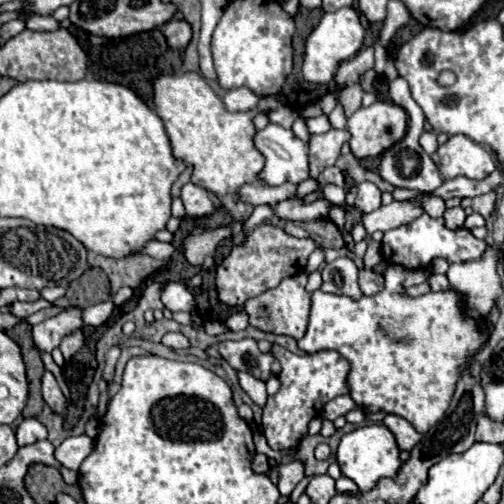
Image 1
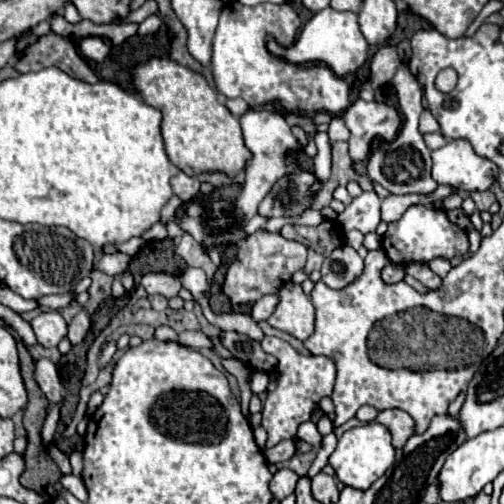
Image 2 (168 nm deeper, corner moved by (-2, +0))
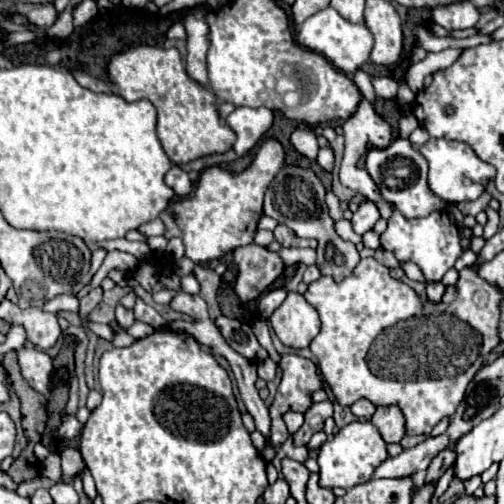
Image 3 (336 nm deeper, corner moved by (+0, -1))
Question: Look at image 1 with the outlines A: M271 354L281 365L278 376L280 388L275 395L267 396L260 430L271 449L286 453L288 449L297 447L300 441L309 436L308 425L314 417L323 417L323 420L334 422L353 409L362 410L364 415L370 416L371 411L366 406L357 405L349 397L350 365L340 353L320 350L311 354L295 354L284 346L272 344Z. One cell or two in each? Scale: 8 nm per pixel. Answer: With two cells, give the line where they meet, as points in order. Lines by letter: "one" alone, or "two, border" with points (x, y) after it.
A: two, border (348, 395), (342, 394), (332, 398), (321, 410), (321, 416)

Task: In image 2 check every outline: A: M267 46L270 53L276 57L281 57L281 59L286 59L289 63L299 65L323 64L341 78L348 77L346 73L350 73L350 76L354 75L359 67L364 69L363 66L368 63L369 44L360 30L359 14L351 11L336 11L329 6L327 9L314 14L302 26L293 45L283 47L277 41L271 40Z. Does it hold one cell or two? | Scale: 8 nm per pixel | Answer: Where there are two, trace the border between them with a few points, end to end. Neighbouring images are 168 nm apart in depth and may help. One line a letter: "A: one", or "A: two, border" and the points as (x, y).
A: one

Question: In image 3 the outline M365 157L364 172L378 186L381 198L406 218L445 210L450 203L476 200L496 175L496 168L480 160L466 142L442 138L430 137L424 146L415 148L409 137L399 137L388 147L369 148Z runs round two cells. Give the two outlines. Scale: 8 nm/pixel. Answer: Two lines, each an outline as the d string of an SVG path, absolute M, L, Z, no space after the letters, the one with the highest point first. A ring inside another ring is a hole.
M399 137L392 141L388 147L369 148L365 155L366 166L364 172L370 176L378 186L381 198L390 202L406 218L424 217L439 210L445 210L448 204L430 190L428 186L429 165L410 142L409 137Z
M430 137L430 140L417 150L420 150L429 165L427 177L430 190L448 204L476 200L486 191L488 182L496 175L496 168L480 160L466 142Z

